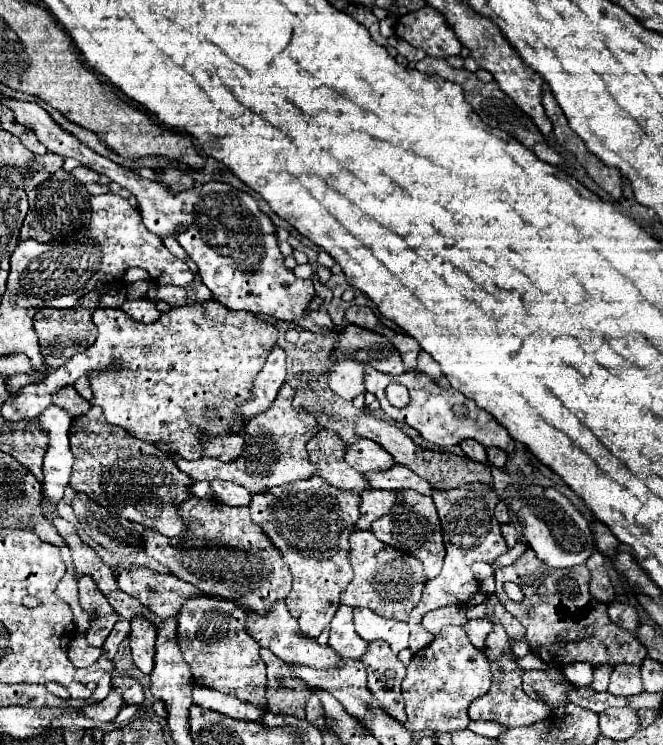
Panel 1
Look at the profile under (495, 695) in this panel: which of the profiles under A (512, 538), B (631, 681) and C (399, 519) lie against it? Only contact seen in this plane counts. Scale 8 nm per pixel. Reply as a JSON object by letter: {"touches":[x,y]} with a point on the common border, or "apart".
{"A":"apart","B":"apart","C":"apart"}

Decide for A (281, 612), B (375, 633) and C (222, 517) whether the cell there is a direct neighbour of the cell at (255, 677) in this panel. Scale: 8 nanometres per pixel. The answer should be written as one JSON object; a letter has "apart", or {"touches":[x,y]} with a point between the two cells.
{"A":{"touches":[250,633]},"B":"apart","C":{"touches":[229,600]}}

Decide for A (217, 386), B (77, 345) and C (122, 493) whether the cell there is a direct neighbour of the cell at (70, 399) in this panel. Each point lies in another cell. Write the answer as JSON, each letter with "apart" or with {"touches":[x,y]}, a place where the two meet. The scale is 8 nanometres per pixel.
{"A":{"touches":[59,389]},"B":"apart","C":{"touches":[82,414]}}

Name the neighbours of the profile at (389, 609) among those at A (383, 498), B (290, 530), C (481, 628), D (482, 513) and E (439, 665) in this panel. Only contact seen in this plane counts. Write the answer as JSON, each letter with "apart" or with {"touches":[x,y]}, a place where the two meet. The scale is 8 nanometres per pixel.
{"A":{"touches":[363,530]},"B":{"touches":[350,565]},"C":"apart","D":{"touches":[419,600]},"E":"apart"}

